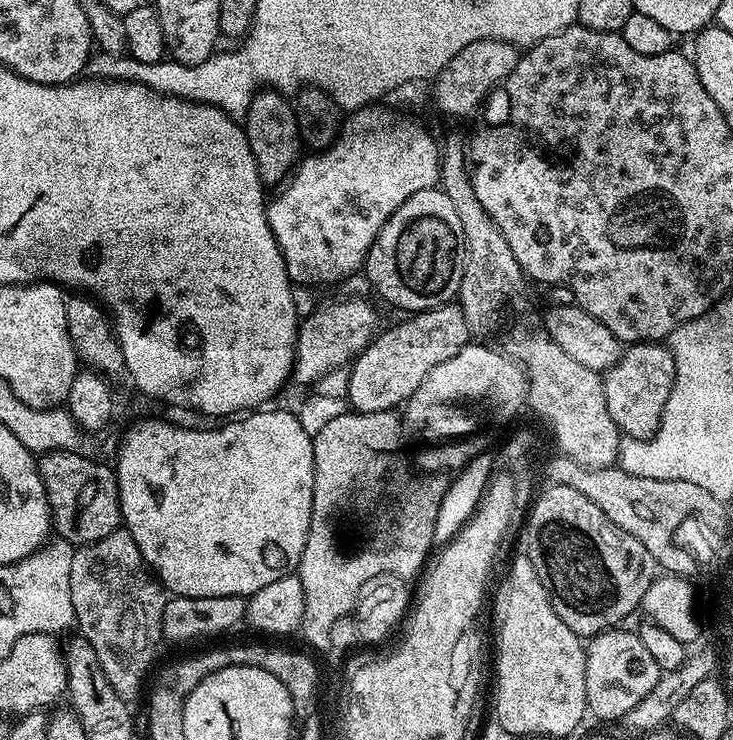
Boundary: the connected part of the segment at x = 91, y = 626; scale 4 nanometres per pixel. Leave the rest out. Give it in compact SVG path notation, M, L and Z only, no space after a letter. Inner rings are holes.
M121 528L98 542L81 545L72 554L70 564L70 602L74 605L75 623L79 633L90 642L115 692L127 700L139 692L142 680L156 654L156 644L163 637L162 614L168 594L142 558L137 543L128 530Z

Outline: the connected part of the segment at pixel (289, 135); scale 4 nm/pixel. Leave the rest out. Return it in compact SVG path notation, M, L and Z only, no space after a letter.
M261 90L250 102L248 112L242 117L242 127L250 142L250 150L254 154L254 162L258 166L260 182L265 186L280 186L293 175L294 169L301 159L302 141L300 128L296 124L296 109L287 95L275 90Z

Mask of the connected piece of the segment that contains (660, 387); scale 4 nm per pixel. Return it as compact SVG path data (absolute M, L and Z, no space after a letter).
M667 343L630 344L621 351L619 362L603 373L606 406L621 434L630 440L650 440L656 435L675 377L674 354Z

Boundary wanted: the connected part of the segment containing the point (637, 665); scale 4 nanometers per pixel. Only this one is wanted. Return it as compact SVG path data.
M624 626L609 628L591 637L587 641L584 657L588 712L600 720L619 721L654 690L662 675L654 658L650 658L650 650L642 646L639 635L635 631L627 632Z

